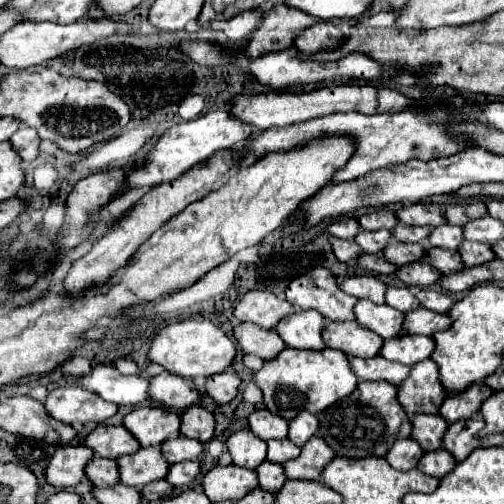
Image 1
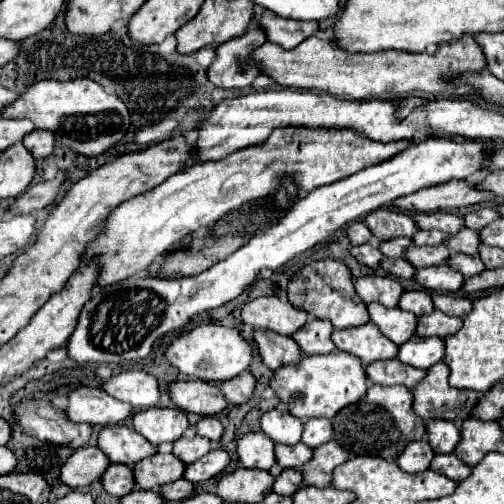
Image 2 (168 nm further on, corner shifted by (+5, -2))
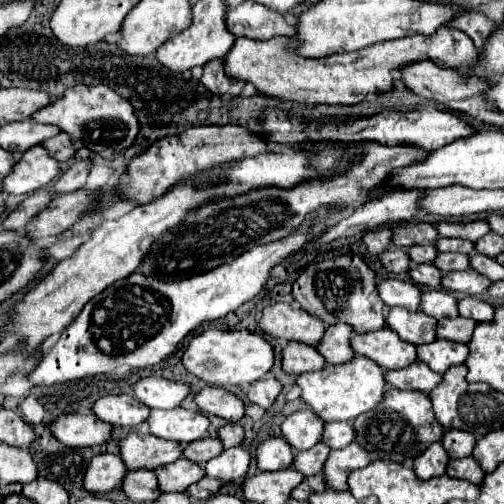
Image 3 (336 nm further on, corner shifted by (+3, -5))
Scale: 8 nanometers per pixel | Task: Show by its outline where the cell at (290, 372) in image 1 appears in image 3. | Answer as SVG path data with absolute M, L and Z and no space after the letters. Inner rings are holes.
M354 356L352 360L338 366L324 366L316 372L304 372L296 378L296 384L302 390L302 400L312 408L316 416L324 422L334 420L354 420L362 412L368 412L382 400L384 392L384 370L370 362L366 356Z

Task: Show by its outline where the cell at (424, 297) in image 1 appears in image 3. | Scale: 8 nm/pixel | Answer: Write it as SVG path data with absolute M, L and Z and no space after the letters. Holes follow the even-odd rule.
M464 296L458 300L458 314L464 318L472 318L476 322L486 322L486 320L492 320L494 308L482 298Z

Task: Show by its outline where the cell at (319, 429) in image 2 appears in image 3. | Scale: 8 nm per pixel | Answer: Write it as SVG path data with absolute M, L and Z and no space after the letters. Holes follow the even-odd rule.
M328 422L322 432L322 442L330 448L344 448L354 440L354 428L348 422Z

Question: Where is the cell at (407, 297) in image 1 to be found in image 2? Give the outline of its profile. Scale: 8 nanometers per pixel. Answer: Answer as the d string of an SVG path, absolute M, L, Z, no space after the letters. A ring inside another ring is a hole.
M420 289L420 291L404 291L400 297L400 309L410 311L414 315L428 315L434 311L434 303L430 297L430 291Z

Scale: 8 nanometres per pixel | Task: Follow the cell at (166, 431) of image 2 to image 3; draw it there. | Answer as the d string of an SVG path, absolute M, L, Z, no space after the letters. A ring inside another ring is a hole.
M184 408L152 410L146 422L150 426L150 434L164 440L180 442L180 444L188 444L208 436L206 430L210 424L208 418L202 416L200 412L192 412Z

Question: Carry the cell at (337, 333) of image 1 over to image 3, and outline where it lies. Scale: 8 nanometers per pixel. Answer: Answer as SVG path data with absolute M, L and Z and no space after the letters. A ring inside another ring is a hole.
M382 328L368 334L352 334L350 346L356 354L374 360L384 370L406 368L408 364L416 362L414 344L406 344L390 328Z

